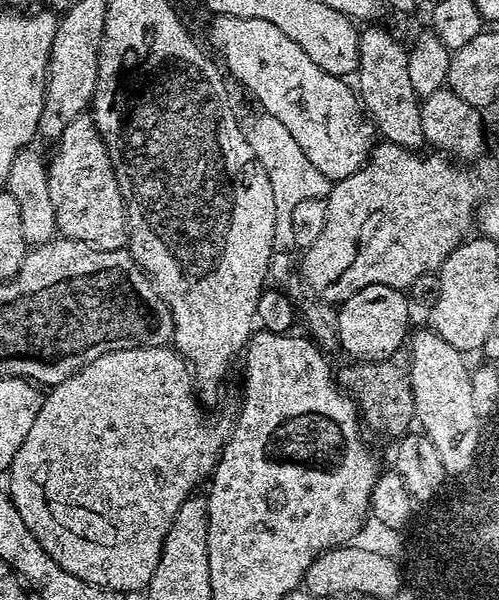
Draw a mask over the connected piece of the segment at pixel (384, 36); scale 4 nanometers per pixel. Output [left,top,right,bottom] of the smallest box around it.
[353,24,427,152]

